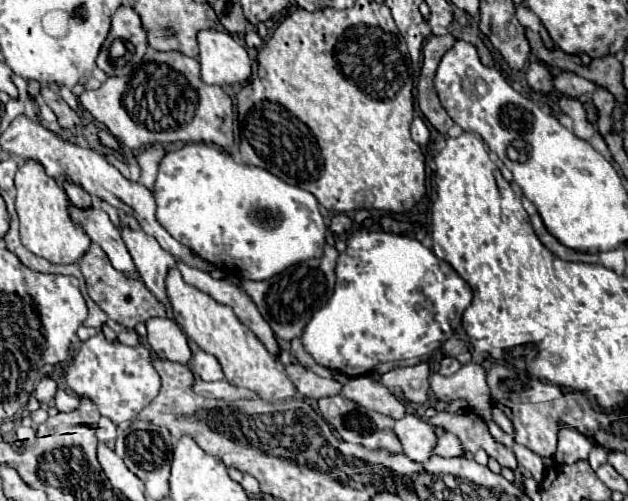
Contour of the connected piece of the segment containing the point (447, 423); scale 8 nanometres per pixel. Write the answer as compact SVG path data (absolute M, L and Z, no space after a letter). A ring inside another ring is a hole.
M441 411L435 417L431 417L429 423L433 427L441 427L441 429L453 433L461 441L465 451L475 453L477 449L485 449L489 453L489 457L499 461L501 467L517 469L517 459L515 459L513 451L507 449L505 445L495 443L493 437L489 435L485 421L479 415L475 415L473 411L457 411L457 413Z

